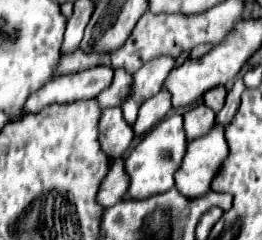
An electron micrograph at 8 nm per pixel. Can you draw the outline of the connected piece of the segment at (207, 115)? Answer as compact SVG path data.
M204 103L188 109L184 113L184 131L186 131L188 141L194 141L194 139L206 135L210 131L210 127L214 125L214 119L216 119L216 113L210 107L206 107Z

